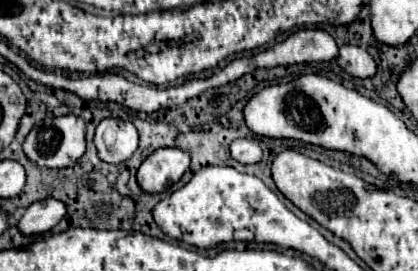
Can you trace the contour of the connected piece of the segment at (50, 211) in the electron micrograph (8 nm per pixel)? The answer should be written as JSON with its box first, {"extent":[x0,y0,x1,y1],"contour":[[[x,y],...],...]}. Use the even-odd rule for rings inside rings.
{"extent":[16,199,66,235],"contour":[[[42,199],[32,203],[16,223],[22,235],[38,235],[50,231],[66,215],[66,205],[58,199]]]}

